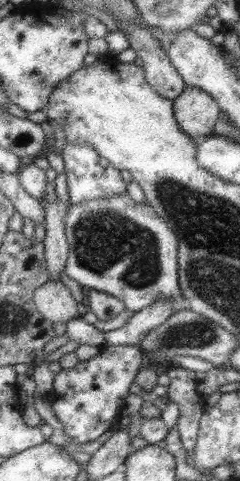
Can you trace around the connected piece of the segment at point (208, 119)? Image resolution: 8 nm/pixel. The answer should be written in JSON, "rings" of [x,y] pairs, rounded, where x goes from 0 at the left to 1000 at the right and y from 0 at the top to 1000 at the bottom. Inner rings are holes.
{"rings":[[[775,177],[721,208],[725,249],[775,283],[838,291],[888,279],[917,227],[883,202],[829,183]]]}

